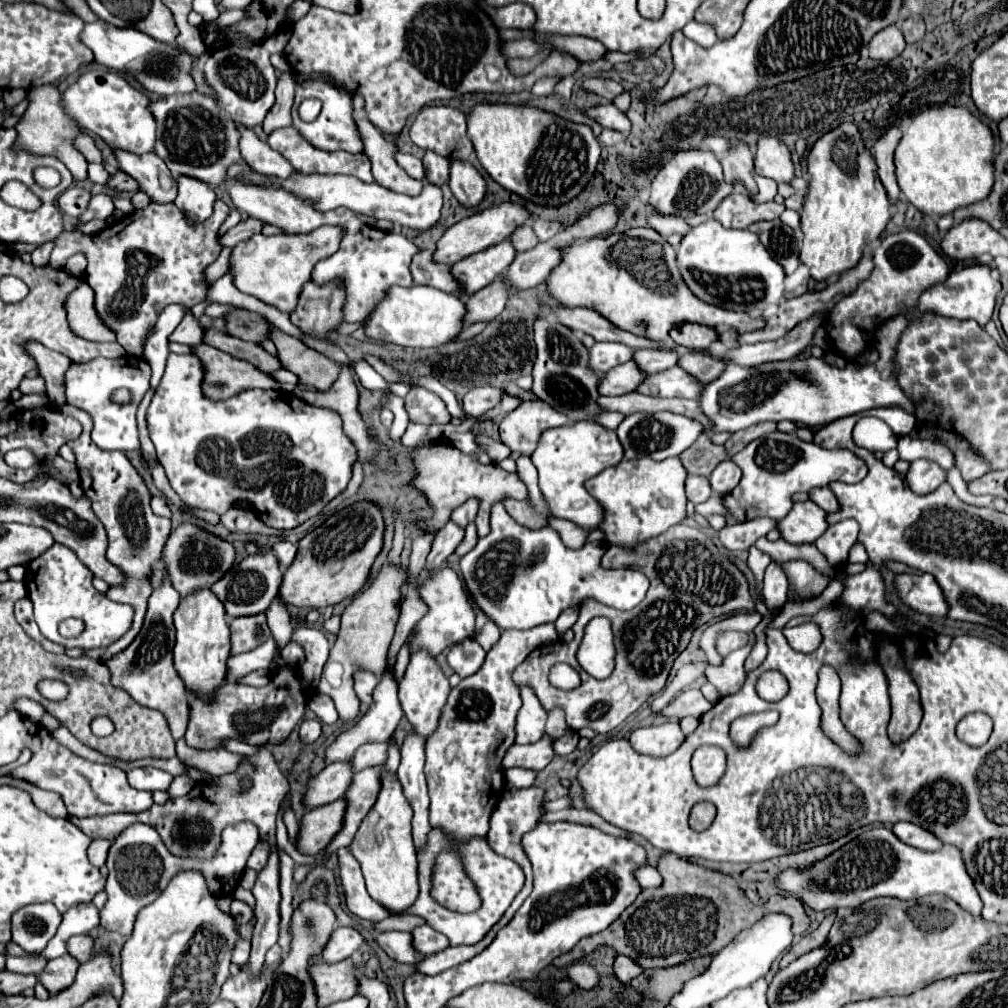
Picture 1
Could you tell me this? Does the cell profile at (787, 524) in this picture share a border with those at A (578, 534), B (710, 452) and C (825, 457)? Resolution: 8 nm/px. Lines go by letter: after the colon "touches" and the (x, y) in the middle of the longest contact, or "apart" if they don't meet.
A: apart
B: apart
C: touches (787, 514)

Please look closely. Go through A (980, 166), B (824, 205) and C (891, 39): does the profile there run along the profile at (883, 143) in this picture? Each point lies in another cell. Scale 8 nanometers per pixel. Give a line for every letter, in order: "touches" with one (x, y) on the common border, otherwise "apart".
A: touches (894, 164)
B: touches (880, 179)
C: apart

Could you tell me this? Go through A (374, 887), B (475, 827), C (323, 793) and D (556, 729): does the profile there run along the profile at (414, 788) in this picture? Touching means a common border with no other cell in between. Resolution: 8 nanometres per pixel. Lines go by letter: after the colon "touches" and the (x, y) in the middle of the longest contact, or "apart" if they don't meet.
A: touches (412, 813)
B: touches (426, 785)
C: apart
D: apart

